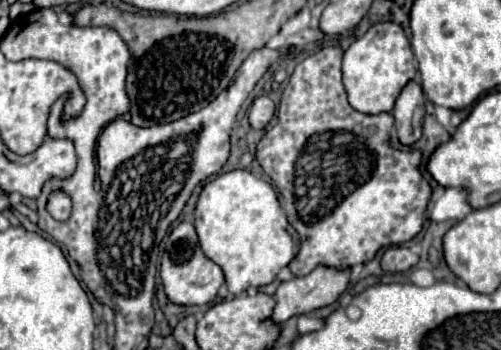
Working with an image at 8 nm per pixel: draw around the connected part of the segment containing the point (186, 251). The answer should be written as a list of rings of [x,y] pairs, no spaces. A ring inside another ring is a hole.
[[[180,222],[168,236],[166,242],[166,252],[162,256],[162,264],[160,264],[160,278],[162,278],[162,286],[166,296],[170,298],[170,302],[174,304],[208,304],[214,300],[218,288],[224,282],[224,274],[222,268],[216,266],[212,260],[208,260],[198,244],[198,236],[196,230],[192,226],[192,222]]]

